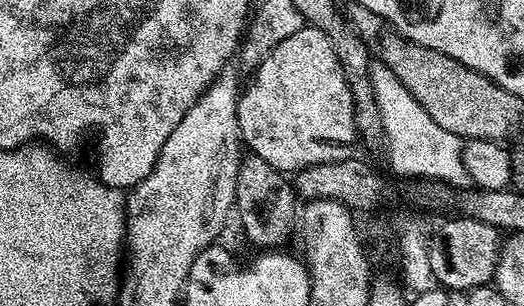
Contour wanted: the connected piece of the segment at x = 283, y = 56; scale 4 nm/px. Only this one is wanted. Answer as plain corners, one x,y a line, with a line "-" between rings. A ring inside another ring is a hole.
314,27
301,28
292,38
284,38
253,69
254,81
241,89
238,98
238,131
243,145
264,162
289,173
290,156
307,152
314,162
340,160
347,155
346,147
359,139
353,121
353,95
350,93
344,70
333,52
332,42

